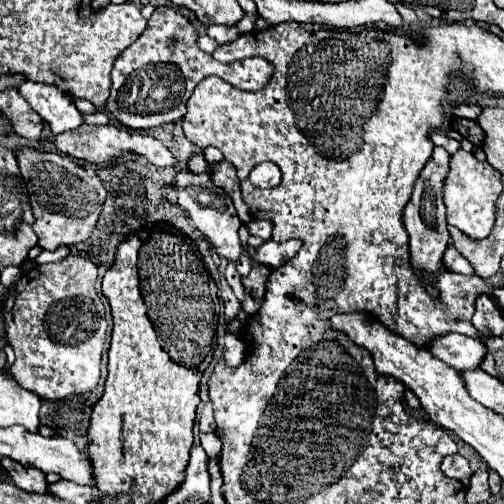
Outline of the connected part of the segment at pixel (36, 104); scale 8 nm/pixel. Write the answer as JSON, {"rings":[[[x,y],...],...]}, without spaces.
{"rings":[[[26,81],[20,89],[20,95],[30,103],[30,107],[52,127],[52,133],[62,133],[82,125],[80,111],[72,99],[56,85],[44,85],[36,81]]]}

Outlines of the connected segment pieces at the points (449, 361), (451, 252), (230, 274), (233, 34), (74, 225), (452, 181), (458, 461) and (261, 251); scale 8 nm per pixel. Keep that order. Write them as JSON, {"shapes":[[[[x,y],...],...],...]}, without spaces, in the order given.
{"shapes":[[[[446,333],[434,337],[428,343],[428,351],[446,365],[454,367],[456,371],[476,369],[486,355],[486,347],[482,345],[480,339],[472,339],[458,333]]],[[[450,245],[444,253],[444,265],[454,271],[454,273],[462,273],[462,275],[476,275],[472,273],[472,267],[468,265],[468,261],[464,261],[464,257],[460,257],[460,253],[456,253],[456,247]]],[[[228,263],[228,267],[226,267],[224,275],[226,275],[226,281],[228,281],[228,285],[232,287],[234,295],[236,295],[238,299],[244,299],[244,289],[242,289],[242,281],[240,281],[240,275],[238,275],[238,271],[236,271],[236,267],[234,267],[232,263]]],[[[210,25],[210,27],[208,27],[208,35],[210,35],[212,39],[216,39],[216,41],[218,41],[218,45],[222,45],[222,43],[230,43],[230,41],[234,41],[240,33],[238,33],[238,29],[236,29],[236,27]]],[[[20,147],[16,153],[22,179],[30,193],[30,205],[36,217],[34,233],[42,249],[54,251],[60,245],[76,245],[90,237],[106,201],[106,187],[96,173],[76,165],[60,153],[44,153],[32,147]]],[[[458,151],[450,157],[450,173],[444,181],[444,203],[448,225],[458,227],[472,239],[484,239],[494,227],[494,205],[502,191],[500,173],[488,163],[478,161],[472,153]]],[[[460,454],[445,457],[442,461],[442,471],[444,471],[444,475],[448,475],[452,479],[458,479],[464,485],[468,485],[470,475],[472,475],[468,460]]],[[[270,239],[270,241],[266,241],[258,247],[258,251],[252,259],[276,269],[276,267],[284,265],[288,259],[292,259],[294,253],[300,251],[300,247],[302,247],[300,239],[288,239],[284,243],[276,243],[276,241]]]]}

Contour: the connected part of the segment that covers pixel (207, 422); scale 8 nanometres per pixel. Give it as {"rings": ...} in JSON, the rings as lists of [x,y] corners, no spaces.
{"rings":[[[208,401],[200,415],[200,433],[214,433],[214,431],[216,431],[216,421],[212,415],[212,403]]]}

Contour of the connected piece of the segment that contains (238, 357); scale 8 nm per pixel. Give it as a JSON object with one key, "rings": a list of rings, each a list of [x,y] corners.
{"rings":[[[228,333],[226,335],[226,343],[224,343],[224,363],[234,369],[240,367],[240,361],[244,361],[244,353],[246,353],[246,343],[240,335]]]}

